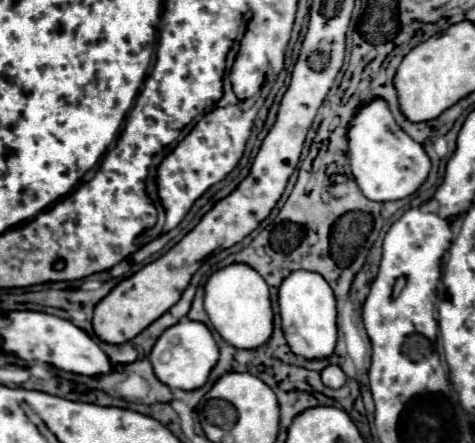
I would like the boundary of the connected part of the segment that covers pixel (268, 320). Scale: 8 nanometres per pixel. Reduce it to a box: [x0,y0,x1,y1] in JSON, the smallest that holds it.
[205,265,273,349]

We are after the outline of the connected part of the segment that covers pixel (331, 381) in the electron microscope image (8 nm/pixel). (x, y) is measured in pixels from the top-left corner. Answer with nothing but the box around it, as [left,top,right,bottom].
[321,365,347,389]

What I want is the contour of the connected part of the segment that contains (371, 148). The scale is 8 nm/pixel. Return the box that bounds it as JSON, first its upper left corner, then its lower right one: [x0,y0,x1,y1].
[347,99,431,201]

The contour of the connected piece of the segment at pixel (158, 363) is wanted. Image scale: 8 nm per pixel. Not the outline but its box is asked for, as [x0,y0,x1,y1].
[151,321,219,391]

